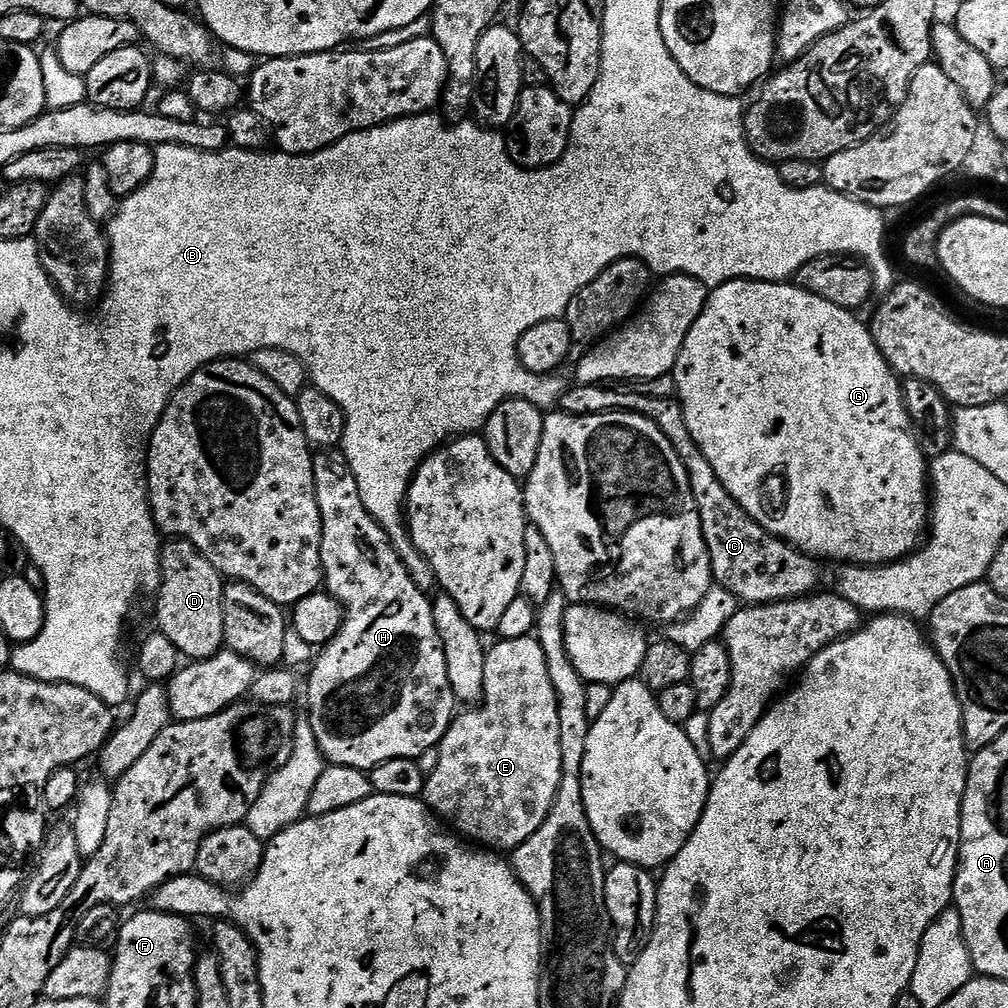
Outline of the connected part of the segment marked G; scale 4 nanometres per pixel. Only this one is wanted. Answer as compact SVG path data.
M731 280L725 284L720 284L717 288L709 291L708 301L698 318L698 322L694 322L690 334L686 334L686 342L682 342L682 350L678 354L678 362L674 369L676 396L678 397L680 409L684 411L686 426L690 430L694 442L698 442L702 454L706 454L706 462L710 462L710 466L714 466L714 474L718 474L722 486L726 486L726 490L734 498L734 502L738 502L738 506L742 506L742 510L746 510L746 514L750 514L750 518L754 518L754 522L758 522L758 526L762 526L770 534L778 537L779 540L786 541L792 547L797 548L799 552L820 562L825 562L824 560L841 560L839 563L844 566L892 564L895 560L902 560L911 556L917 548L921 547L922 541L925 539L926 529L930 524L930 464L924 455L924 451L920 448L920 443L916 440L916 433L912 431L912 420L908 416L908 411L904 405L904 389L901 377L892 371L891 366L886 362L886 358L878 350L869 325L865 321L863 324L856 316L859 315L855 311L842 306L834 306L834 302L826 302L826 298L818 298L812 292L808 292L792 282Z

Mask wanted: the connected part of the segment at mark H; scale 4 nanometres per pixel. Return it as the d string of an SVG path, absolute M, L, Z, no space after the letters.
M320 450L313 455L314 478L316 479L316 497L318 498L318 510L322 518L322 542L320 543L320 557L324 563L324 579L326 590L333 598L344 607L344 624L338 630L338 634L319 649L314 663L311 665L312 677L306 680L306 696L308 692L308 716L306 723L314 730L314 738L320 747L325 761L329 765L341 764L351 768L370 770L382 762L390 762L390 758L410 758L416 760L426 750L437 747L440 739L446 734L446 730L452 725L452 721L458 712L458 701L454 690L450 686L450 674L446 674L446 654L442 650L442 642L436 633L434 626L434 614L432 613L432 600L429 593L418 590L414 578L406 570L406 566L398 558L386 530L374 517L368 513L364 505L364 497L358 494L358 478L354 478L354 470L346 462L343 451Z

